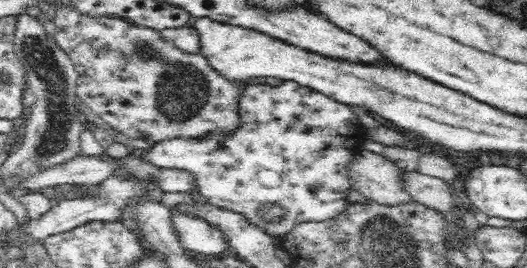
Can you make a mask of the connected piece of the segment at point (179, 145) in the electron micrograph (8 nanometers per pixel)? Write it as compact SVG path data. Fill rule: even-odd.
M285 80L278 86L260 82L242 88L235 104L235 114L237 122L230 129L218 129L196 136L165 138L155 142L148 150L131 150L122 158L114 158L106 152L82 154L52 170L40 172L24 186L34 191L60 184L96 186L110 175L125 172L132 160L162 169L186 169L198 177L199 192L206 196L208 203L243 214L252 226L263 230L276 247L280 247L295 226L305 222L326 222L342 216L348 210L351 204L348 194L354 189L353 164L364 150L363 141L369 137L368 129L362 125L352 105L337 102L329 95L302 83ZM264 202L282 205L286 210L284 218L275 225L269 225L264 221L258 214L258 208Z

